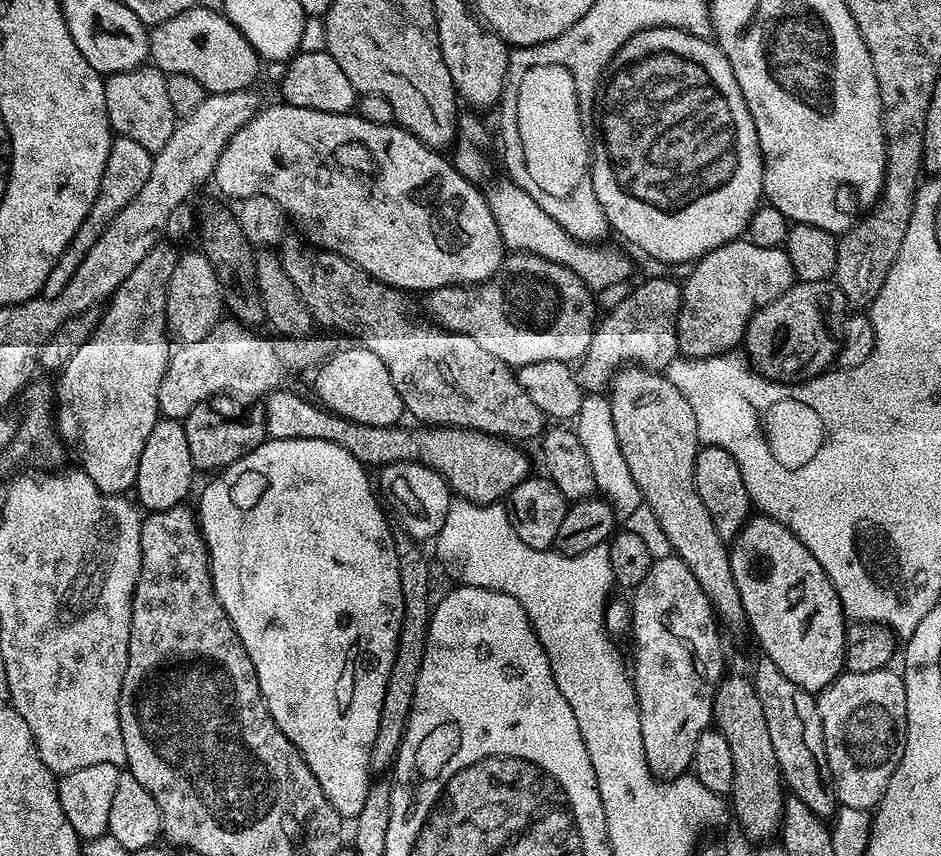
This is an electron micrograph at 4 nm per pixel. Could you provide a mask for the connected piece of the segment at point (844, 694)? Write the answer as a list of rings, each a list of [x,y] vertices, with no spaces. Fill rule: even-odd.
[[[891,667],[870,670],[870,674],[845,670],[816,696],[836,799],[854,810],[875,809],[902,758],[908,729],[906,686],[903,675],[892,671]]]

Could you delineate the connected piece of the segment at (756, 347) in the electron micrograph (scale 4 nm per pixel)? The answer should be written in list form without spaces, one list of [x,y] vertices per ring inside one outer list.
[[[832,280],[799,281],[774,302],[757,308],[744,332],[743,351],[748,357],[749,364],[767,380],[777,380],[780,384],[799,384],[812,380],[815,376],[821,375],[833,367],[836,351],[840,349],[844,317],[848,311],[848,302],[845,300],[842,290]]]

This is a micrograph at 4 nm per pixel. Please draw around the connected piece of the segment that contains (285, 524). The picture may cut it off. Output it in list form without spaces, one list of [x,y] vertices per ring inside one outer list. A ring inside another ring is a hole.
[[[268,438],[263,444],[250,450],[250,454],[238,458],[238,462],[234,462],[229,468],[217,471],[209,479],[213,480],[201,490],[200,508],[198,507],[200,532],[204,536],[204,545],[208,547],[208,565],[212,571],[212,585],[216,597],[232,619],[238,638],[242,638],[242,646],[246,646],[250,662],[254,662],[258,686],[270,710],[270,718],[274,718],[278,730],[282,730],[282,734],[286,734],[286,738],[294,742],[306,766],[310,766],[314,778],[318,778],[322,794],[326,794],[326,798],[341,818],[354,818],[362,814],[362,806],[366,802],[370,777],[373,775],[370,750],[374,746],[374,738],[378,735],[382,697],[386,695],[386,682],[390,682],[390,666],[394,666],[394,654],[404,613],[402,581],[398,579],[398,554],[394,550],[394,528],[378,499],[377,489],[373,481],[372,484],[368,481],[367,474],[369,475],[365,465],[359,464],[348,451],[334,442]]]

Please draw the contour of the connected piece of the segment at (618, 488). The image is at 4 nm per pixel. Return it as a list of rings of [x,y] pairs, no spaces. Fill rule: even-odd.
[[[587,393],[574,421],[574,431],[578,440],[589,455],[590,466],[593,467],[597,489],[609,500],[619,517],[624,518],[643,507],[643,496],[638,484],[630,475],[618,436],[614,429],[613,408],[611,401],[603,393]]]

